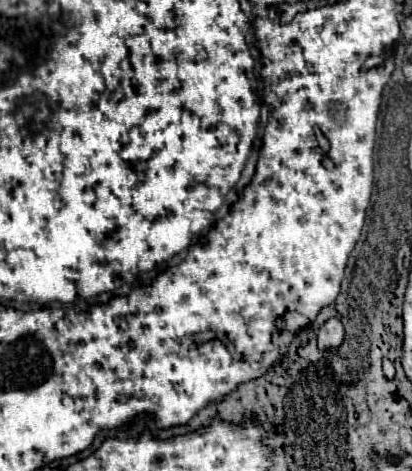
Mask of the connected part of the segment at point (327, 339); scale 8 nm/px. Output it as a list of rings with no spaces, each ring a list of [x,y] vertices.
[[[329,318],[321,328],[319,328],[319,348],[331,348],[339,346],[343,336],[341,322],[337,318]]]

